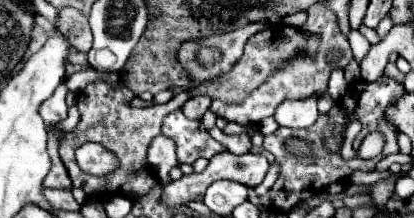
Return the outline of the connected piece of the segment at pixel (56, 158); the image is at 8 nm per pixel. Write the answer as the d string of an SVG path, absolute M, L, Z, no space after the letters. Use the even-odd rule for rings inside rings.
M50 135L48 137L48 155L52 159L52 169L50 173L46 175L44 179L44 187L60 187L60 189L72 189L72 181L66 173L66 167L64 163L60 161L60 155L58 155L58 141Z

